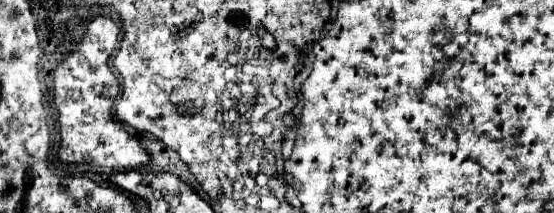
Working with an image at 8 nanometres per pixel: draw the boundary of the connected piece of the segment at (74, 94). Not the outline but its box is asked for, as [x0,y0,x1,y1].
[54,17,150,171]

